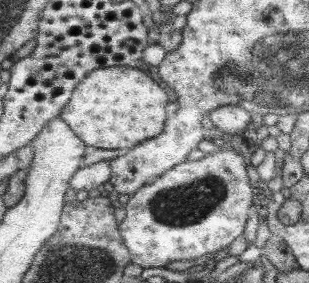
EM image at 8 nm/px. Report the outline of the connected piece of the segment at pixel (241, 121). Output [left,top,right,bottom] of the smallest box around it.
[210,104,254,141]

